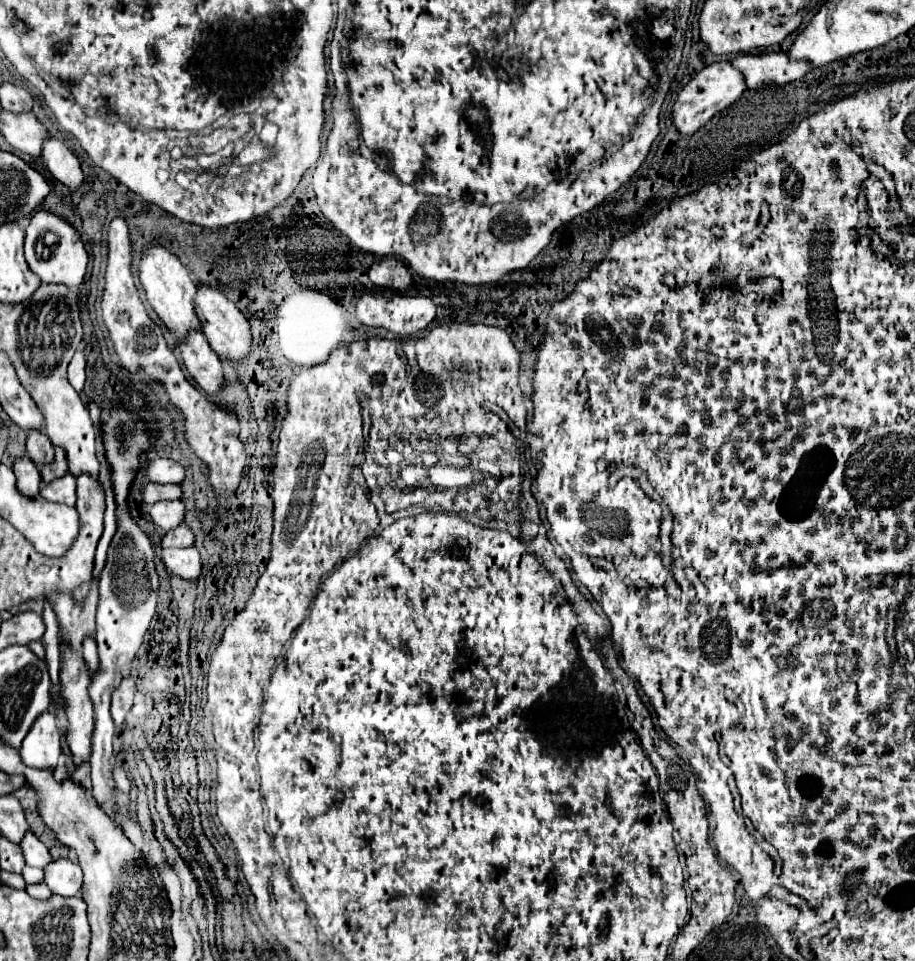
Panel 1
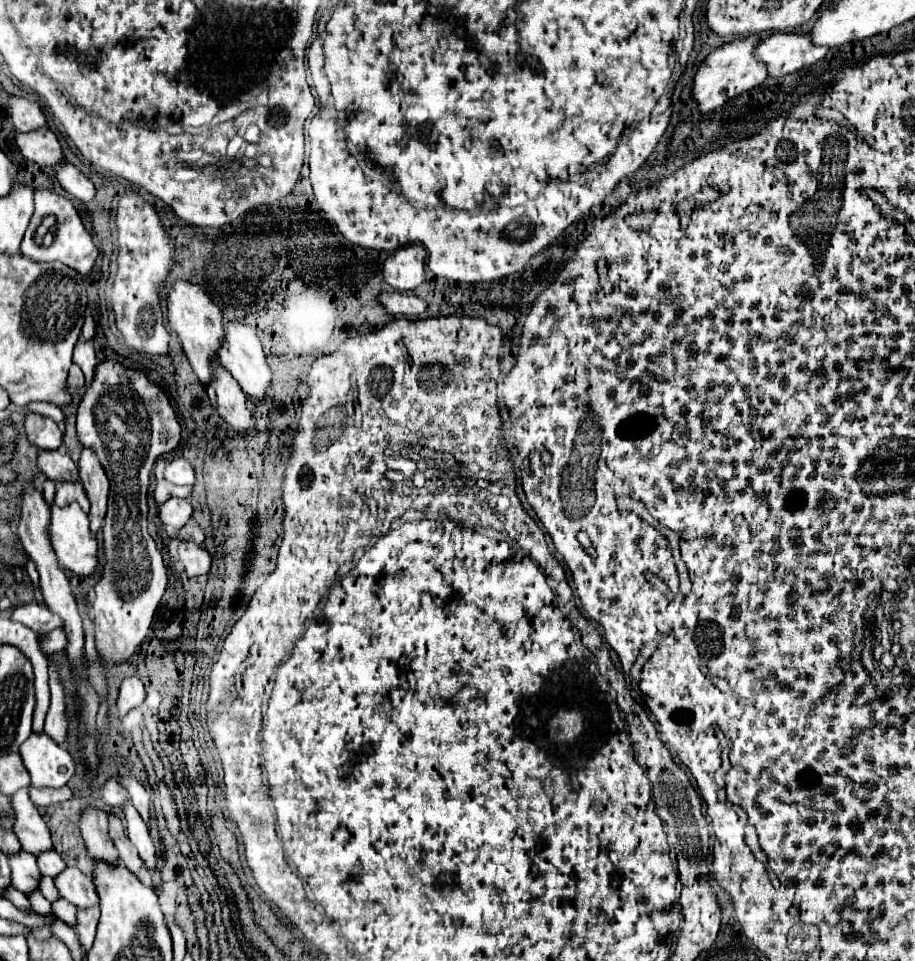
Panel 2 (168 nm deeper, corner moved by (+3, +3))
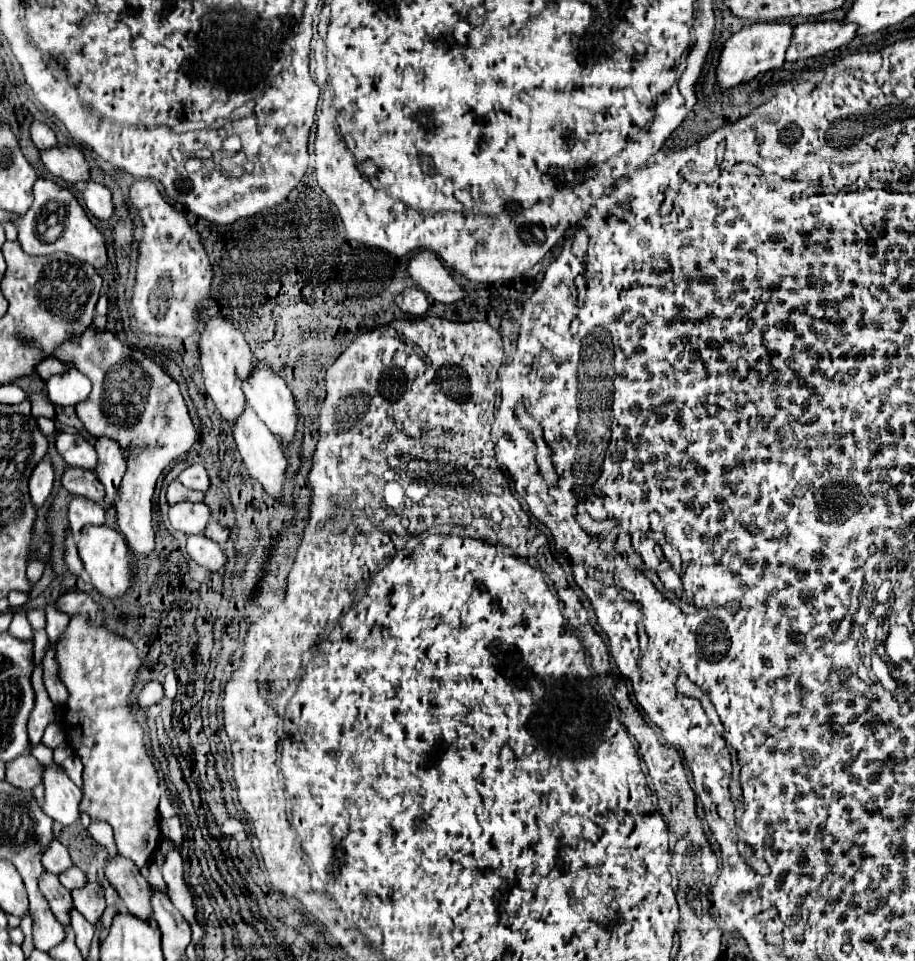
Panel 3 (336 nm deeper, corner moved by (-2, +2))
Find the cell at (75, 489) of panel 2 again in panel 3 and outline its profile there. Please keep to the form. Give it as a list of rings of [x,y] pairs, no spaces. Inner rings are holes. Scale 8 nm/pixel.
[[[73,496],[69,502],[69,526],[73,530],[73,536],[77,536],[85,524],[105,524],[105,510],[101,504],[89,498]]]

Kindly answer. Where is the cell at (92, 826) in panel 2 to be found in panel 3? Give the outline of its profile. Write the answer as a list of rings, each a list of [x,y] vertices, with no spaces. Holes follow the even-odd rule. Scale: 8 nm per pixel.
[[[121,854],[107,858],[105,860],[105,878],[117,890],[121,904],[129,912],[133,912],[133,916],[141,916],[141,918],[153,916],[153,910],[149,904],[151,886],[141,876],[141,872],[133,860],[127,860]]]

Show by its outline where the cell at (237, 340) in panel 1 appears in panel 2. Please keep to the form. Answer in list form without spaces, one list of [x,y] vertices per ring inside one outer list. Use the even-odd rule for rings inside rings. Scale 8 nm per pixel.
[[[234,323],[226,327],[226,339],[224,345],[220,349],[220,363],[230,371],[230,375],[238,381],[238,385],[242,387],[244,395],[248,399],[254,399],[256,403],[264,403],[270,397],[270,387],[272,387],[272,371],[266,363],[266,355],[262,349],[260,339],[256,337],[256,333],[242,323]]]

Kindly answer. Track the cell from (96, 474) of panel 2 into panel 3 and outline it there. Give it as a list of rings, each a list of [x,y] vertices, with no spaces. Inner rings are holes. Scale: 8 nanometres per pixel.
[[[97,438],[95,450],[97,450],[95,476],[105,486],[103,504],[107,510],[111,510],[113,498],[115,498],[119,484],[121,484],[121,476],[125,472],[125,458],[121,452],[121,446],[109,438]]]

